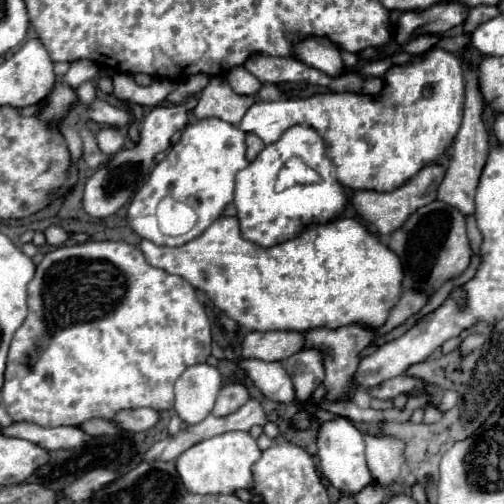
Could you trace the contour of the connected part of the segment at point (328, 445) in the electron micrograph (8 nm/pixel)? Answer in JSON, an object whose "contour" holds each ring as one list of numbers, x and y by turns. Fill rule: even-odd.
{"contour":[[337,417,333,421,327,421,319,427,317,433,317,455,321,461,321,469,327,477,327,481,335,487,335,489,343,489,349,495,357,495,363,487,367,487,373,477,369,475,369,467,365,461,365,441,363,441,363,433,351,425,349,419,345,417]]}

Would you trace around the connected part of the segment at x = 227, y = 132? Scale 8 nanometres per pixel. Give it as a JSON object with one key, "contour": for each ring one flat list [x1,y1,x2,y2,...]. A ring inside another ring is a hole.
{"contour":[[215,117,201,119,201,121,185,127,179,143,175,143,171,147,171,151,167,153,167,157,157,163,149,181,133,197,133,201,129,205,129,213,127,213,131,229,143,239,149,239,157,245,171,245,171,247,185,245,187,241,201,235,215,219,219,219,223,215,225,207,233,201,235,175,237,175,237,171,241,171,249,165,249,161,245,157,245,149,247,149,245,135,247,133,241,131,239,127,235,127,223,119,215,119],[167,195,173,195,177,201,183,201,187,205,193,205,193,209,197,211,199,219,197,219,195,227,189,231,189,235,185,233,181,237,167,237,159,231,157,219,155,219,155,209,157,209,157,203]]}

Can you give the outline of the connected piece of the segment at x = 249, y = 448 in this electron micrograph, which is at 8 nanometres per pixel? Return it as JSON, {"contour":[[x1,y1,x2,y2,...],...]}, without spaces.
{"contour":[[229,431,205,439,177,457,177,473,191,493,199,495,231,495,241,489,253,489,253,463,261,457,257,441,245,431]]}

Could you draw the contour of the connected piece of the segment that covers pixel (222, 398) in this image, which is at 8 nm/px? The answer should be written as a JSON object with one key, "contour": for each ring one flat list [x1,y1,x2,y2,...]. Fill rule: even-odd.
{"contour":[[239,381,237,383,227,383,219,391,217,403,213,407,213,415,217,415,217,417,231,415,233,411,241,409,247,401,249,401,249,391,243,383,239,383]]}

